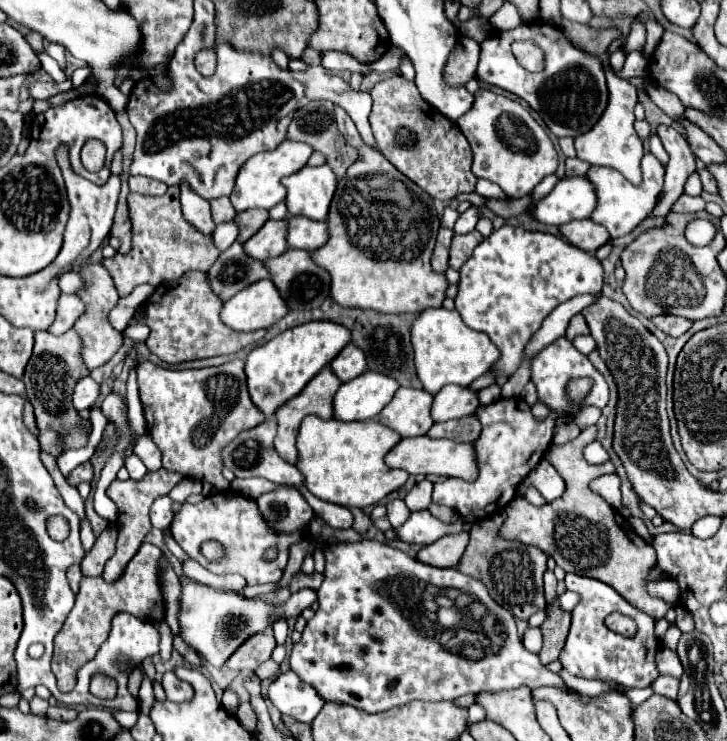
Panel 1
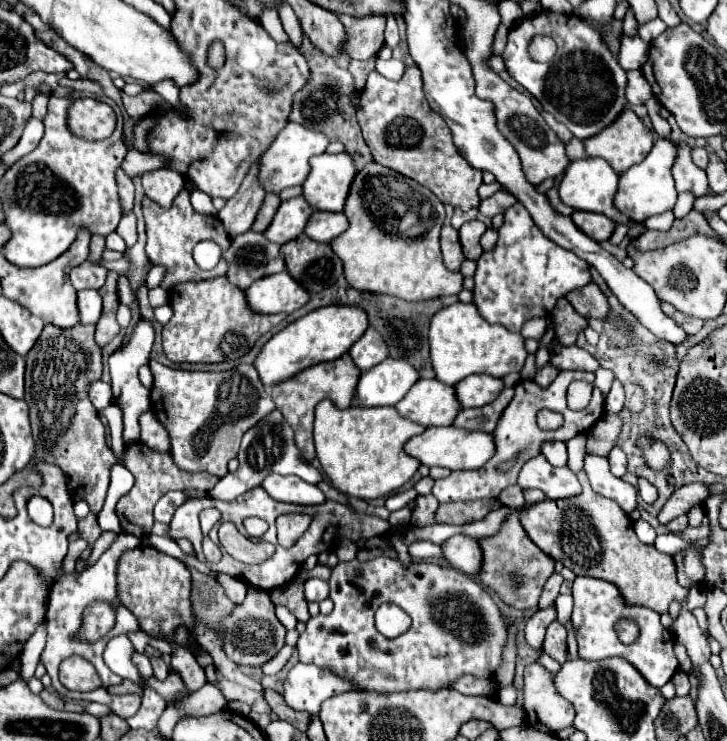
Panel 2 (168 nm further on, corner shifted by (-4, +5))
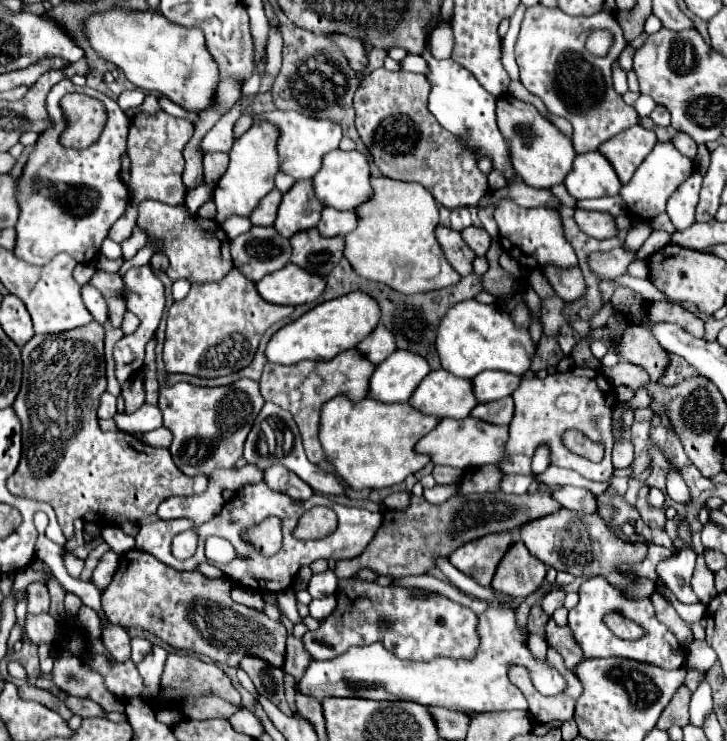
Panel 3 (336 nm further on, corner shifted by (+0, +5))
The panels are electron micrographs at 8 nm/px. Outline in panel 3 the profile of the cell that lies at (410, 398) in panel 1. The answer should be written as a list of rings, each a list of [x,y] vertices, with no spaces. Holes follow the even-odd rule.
[[[443,369],[431,371],[419,387],[413,391],[409,405],[425,415],[465,419],[469,411],[477,405],[471,383],[463,381]]]

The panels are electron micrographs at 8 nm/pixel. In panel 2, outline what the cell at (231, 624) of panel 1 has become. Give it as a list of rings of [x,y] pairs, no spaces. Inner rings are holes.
[[[311,579],[305,583],[305,597],[307,601],[323,601],[329,597],[329,589],[327,589],[327,581],[321,579]]]

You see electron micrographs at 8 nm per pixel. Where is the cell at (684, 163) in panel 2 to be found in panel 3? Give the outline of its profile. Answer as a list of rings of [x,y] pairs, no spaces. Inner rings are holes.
[[[699,173],[689,175],[667,203],[667,215],[671,217],[677,231],[683,231],[695,223],[695,207],[699,201],[703,177]]]

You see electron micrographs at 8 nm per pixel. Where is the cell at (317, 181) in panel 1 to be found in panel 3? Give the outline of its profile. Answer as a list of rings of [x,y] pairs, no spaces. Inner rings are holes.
[[[335,149],[335,151],[323,155],[321,169],[313,177],[313,193],[315,193],[315,197],[319,199],[321,205],[335,207],[339,211],[353,209],[359,203],[367,201],[371,197],[367,157],[359,151],[341,151],[341,149]]]

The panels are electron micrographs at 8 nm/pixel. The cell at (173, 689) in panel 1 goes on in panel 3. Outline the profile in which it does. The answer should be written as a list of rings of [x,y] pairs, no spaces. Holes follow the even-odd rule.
[[[131,639],[131,647],[133,647],[133,653],[131,653],[133,663],[141,663],[145,659],[145,655],[151,653],[151,649],[153,649],[153,645],[145,639]]]

